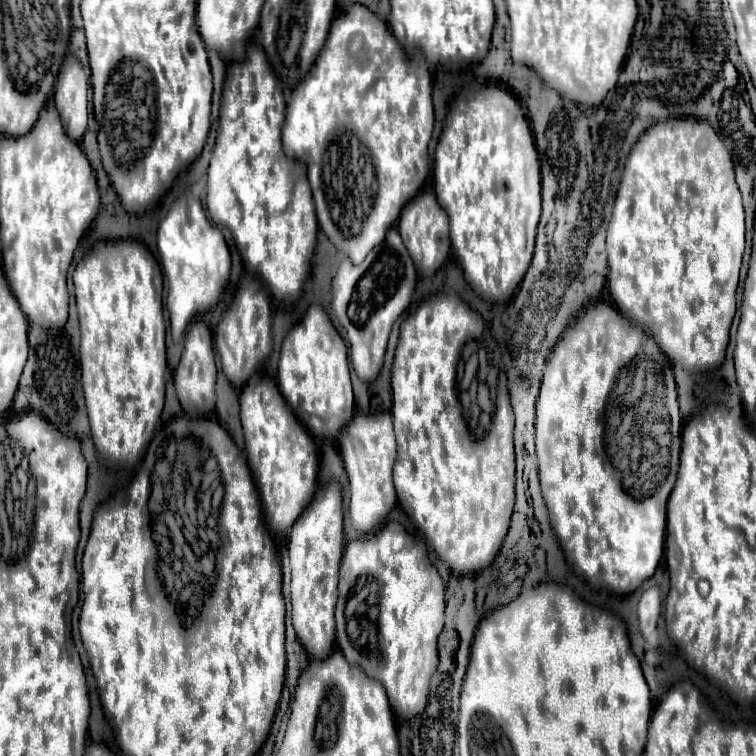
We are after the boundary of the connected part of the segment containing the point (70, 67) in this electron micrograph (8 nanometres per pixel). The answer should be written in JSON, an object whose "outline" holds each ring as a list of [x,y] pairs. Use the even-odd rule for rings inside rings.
{"outline":[[[67,54],[53,92],[55,106],[61,114],[63,126],[73,140],[81,140],[87,130],[87,74],[75,54]]]}

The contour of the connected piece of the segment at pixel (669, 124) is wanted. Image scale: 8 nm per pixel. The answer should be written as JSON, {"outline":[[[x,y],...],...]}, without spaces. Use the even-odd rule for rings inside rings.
{"outline":[[[669,116],[653,126],[649,126],[643,136],[635,142],[635,148],[631,148],[627,156],[627,164],[623,170],[623,180],[617,190],[615,198],[615,208],[613,208],[613,218],[607,228],[607,252],[609,252],[609,292],[615,302],[615,306],[635,324],[645,326],[647,332],[651,332],[661,346],[661,350],[673,360],[681,362],[685,370],[689,372],[705,372],[721,366],[725,358],[725,348],[729,342],[729,328],[735,316],[735,292],[737,292],[737,282],[739,282],[739,268],[741,268],[741,258],[745,250],[745,222],[743,222],[743,202],[741,202],[741,192],[735,182],[735,170],[733,170],[733,160],[731,154],[727,152],[723,140],[717,136],[713,126],[703,120],[695,118],[679,118],[679,116]]]}

